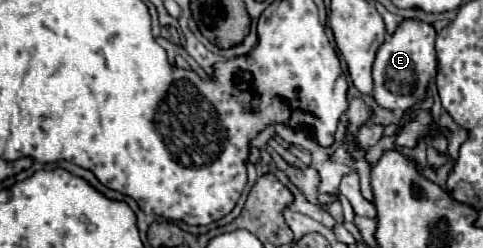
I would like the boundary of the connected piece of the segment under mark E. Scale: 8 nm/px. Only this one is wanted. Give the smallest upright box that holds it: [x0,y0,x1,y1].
[373,19,437,111]

